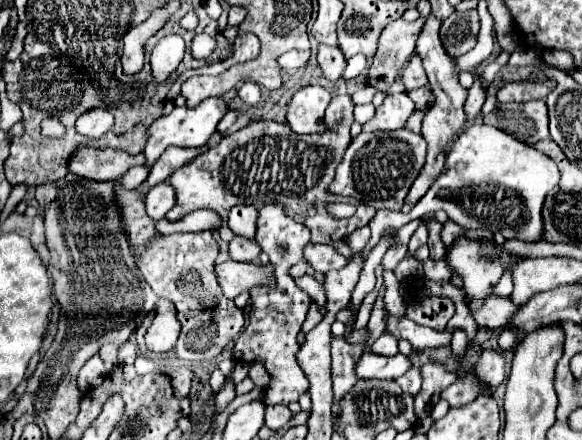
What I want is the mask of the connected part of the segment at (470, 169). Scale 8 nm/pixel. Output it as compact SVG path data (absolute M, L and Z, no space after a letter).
M474 123L452 143L444 171L410 211L410 217L426 217L442 209L452 221L466 229L500 231L506 239L536 243L542 241L544 233L542 207L546 195L558 181L560 171L548 155L538 153L532 145L512 139L492 125Z

